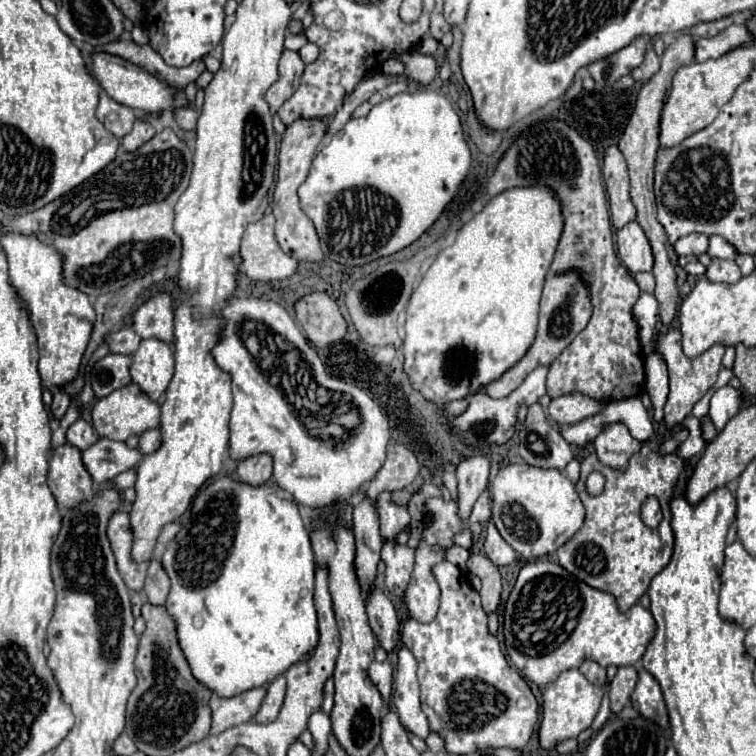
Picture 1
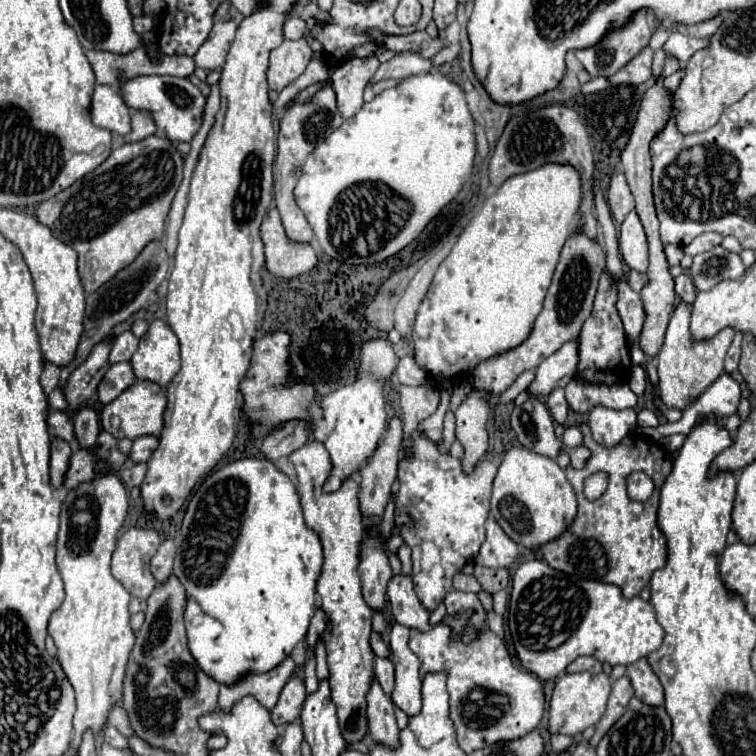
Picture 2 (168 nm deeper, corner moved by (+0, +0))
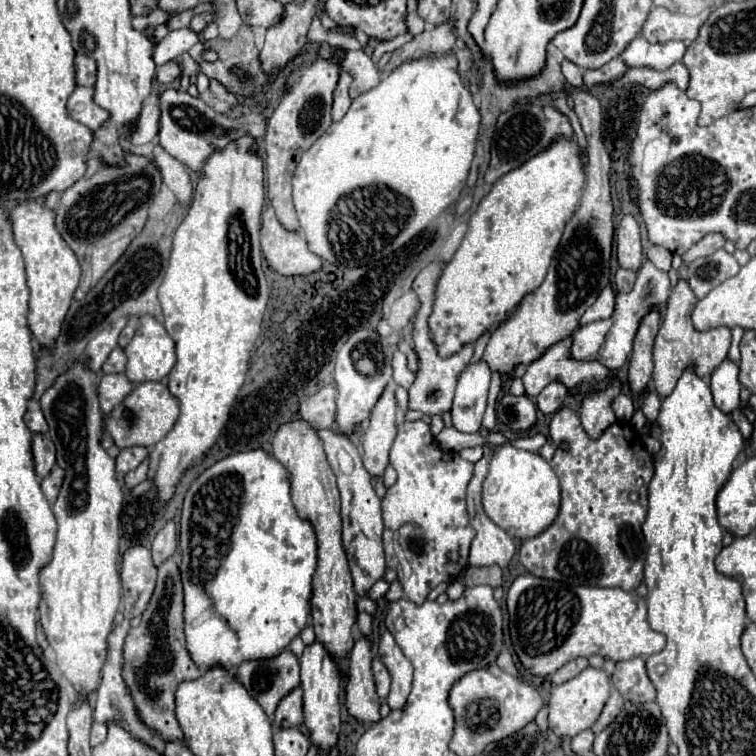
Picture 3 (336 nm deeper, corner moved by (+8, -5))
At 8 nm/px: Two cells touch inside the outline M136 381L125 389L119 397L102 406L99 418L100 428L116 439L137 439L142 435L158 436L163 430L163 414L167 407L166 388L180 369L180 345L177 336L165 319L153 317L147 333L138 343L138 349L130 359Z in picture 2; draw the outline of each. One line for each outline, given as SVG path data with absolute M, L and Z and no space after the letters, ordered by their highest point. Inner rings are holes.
M155 316L150 321L150 327L147 333L140 338L138 349L132 355L130 362L136 380L151 381L151 383L160 385L163 390L166 390L169 386L169 383L180 369L180 345L177 336L163 317L157 319L157 316Z
M136 380L119 397L102 406L99 413L100 428L110 432L118 440L121 438L134 440L142 435L158 436L163 430L163 414L166 407L166 390L151 381Z

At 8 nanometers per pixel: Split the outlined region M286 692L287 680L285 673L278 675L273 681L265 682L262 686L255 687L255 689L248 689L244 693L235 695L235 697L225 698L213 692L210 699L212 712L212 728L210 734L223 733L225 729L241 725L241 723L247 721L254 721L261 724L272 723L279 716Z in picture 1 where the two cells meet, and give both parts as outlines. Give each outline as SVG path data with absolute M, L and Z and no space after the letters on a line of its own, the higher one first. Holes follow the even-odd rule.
M284 673L275 677L273 681L270 681L264 704L261 705L253 721L261 724L268 724L277 720L281 706L283 706L285 700L286 692L287 680L286 674Z
M265 682L255 689L248 689L235 697L221 697L213 692L210 699L212 728L210 734L223 733L225 729L253 721L256 713L264 704L270 682Z

